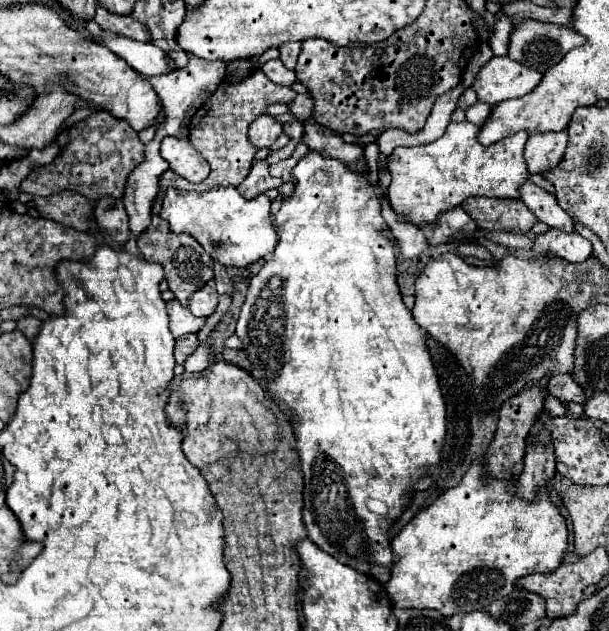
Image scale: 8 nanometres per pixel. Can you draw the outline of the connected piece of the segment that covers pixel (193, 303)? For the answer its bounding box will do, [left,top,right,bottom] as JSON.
[188,281,218,317]

